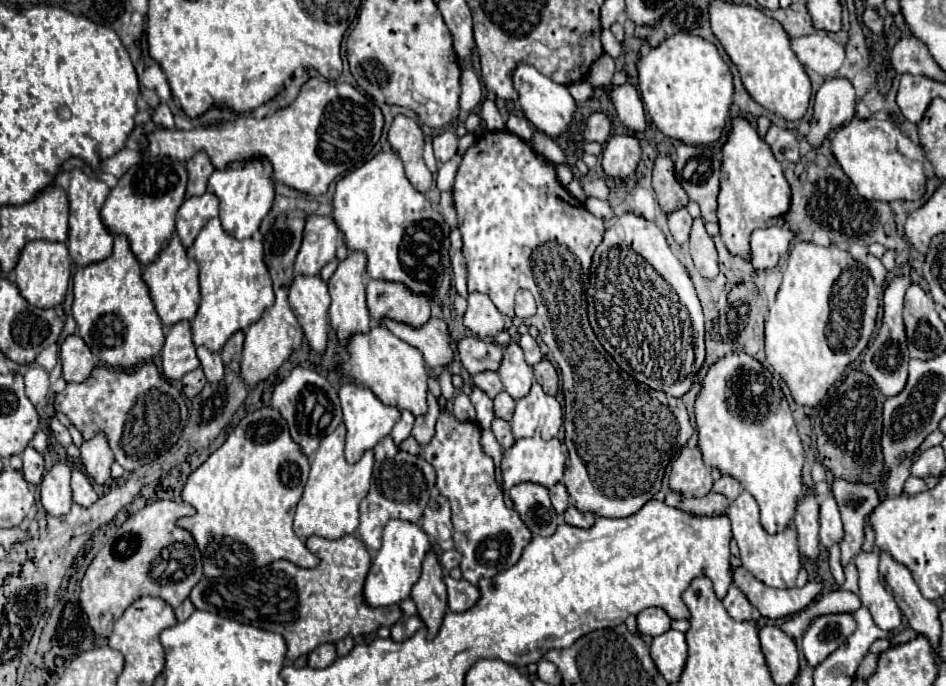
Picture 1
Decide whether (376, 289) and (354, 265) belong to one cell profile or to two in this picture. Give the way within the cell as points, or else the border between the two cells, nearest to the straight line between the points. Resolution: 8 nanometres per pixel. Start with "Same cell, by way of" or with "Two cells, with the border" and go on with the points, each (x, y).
Two cells, with the border (367, 278), (367, 308), (369, 309), (370, 317), (372, 320)

